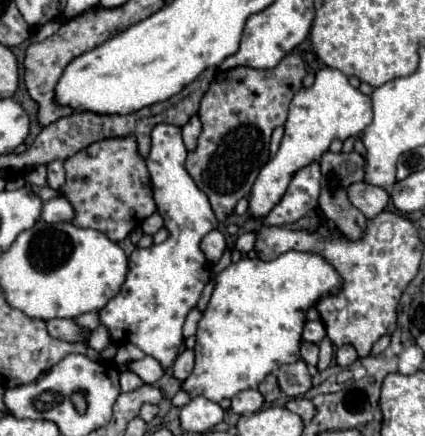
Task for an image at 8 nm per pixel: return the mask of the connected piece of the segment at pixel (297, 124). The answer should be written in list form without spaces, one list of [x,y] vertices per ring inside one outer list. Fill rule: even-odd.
[[[322,67],[318,73],[316,73],[316,81],[312,87],[302,87],[292,103],[290,103],[290,111],[288,111],[288,119],[286,119],[286,125],[284,125],[284,137],[280,141],[280,149],[278,153],[260,169],[260,175],[252,187],[252,193],[250,193],[250,211],[254,217],[264,217],[280,199],[282,195],[286,193],[286,187],[288,183],[292,181],[292,177],[302,169],[302,167],[308,167],[312,161],[320,161],[320,157],[328,151],[332,139],[340,139],[340,141],[346,141],[348,137],[360,137],[362,131],[372,123],[372,101],[368,95],[364,95],[360,89],[352,87],[348,77],[344,73],[340,73],[338,69],[332,69],[332,67]]]

